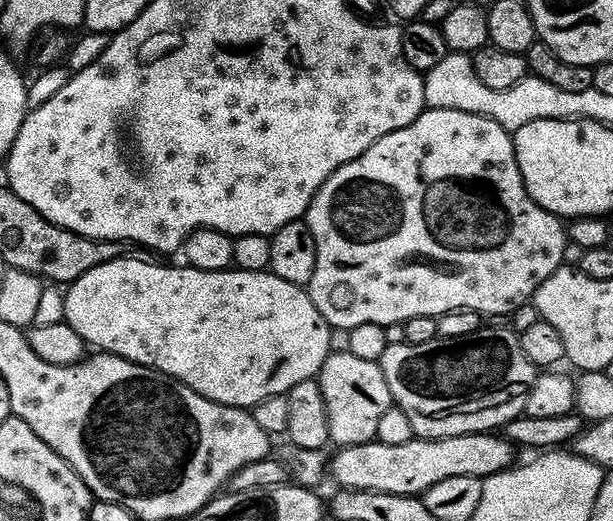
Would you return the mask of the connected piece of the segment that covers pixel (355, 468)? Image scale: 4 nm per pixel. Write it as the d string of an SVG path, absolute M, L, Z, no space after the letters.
M482 432L479 434L464 434L463 436L447 436L446 438L419 438L413 437L411 440L407 440L407 444L383 444L376 440L372 442L361 442L358 446L342 446L336 451L338 454L332 455L331 461L328 463L327 470L338 483L338 487L347 490L374 490L375 492L391 492L392 494L412 494L414 496L424 495L427 488L431 488L431 484L439 484L439 480L447 480L450 476L475 476L479 479L487 479L492 474L497 474L501 470L508 470L514 465L515 459L513 459L513 453L515 453L515 447L508 438L502 436L497 432Z

